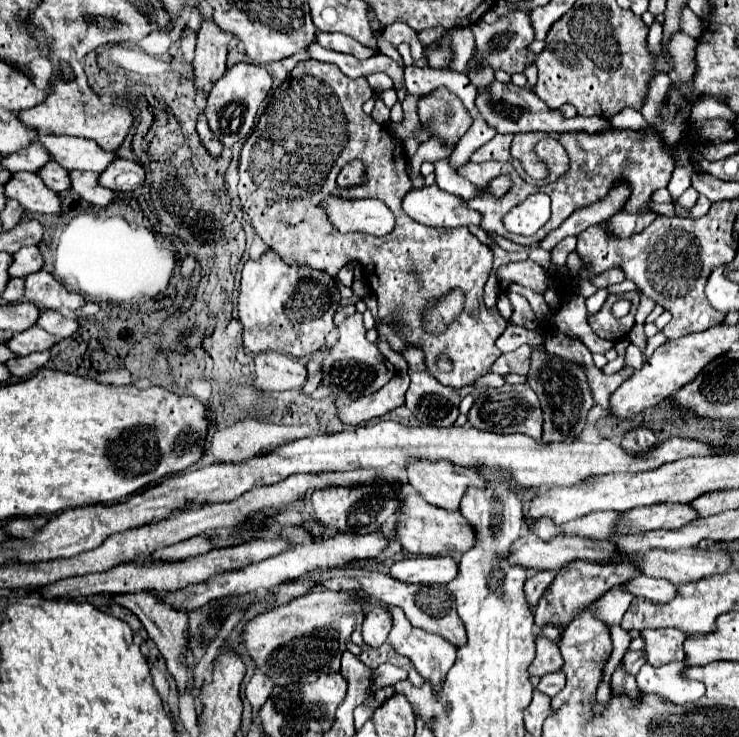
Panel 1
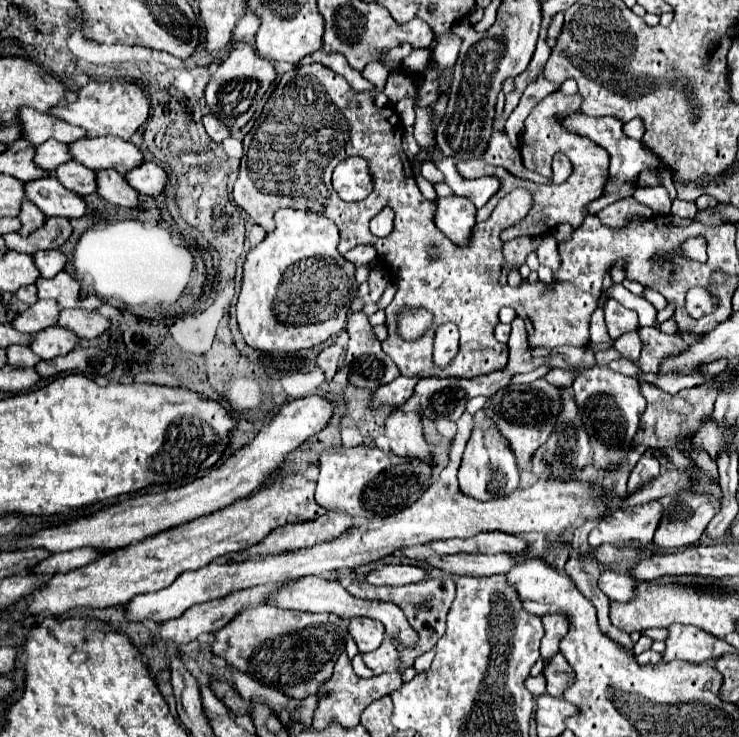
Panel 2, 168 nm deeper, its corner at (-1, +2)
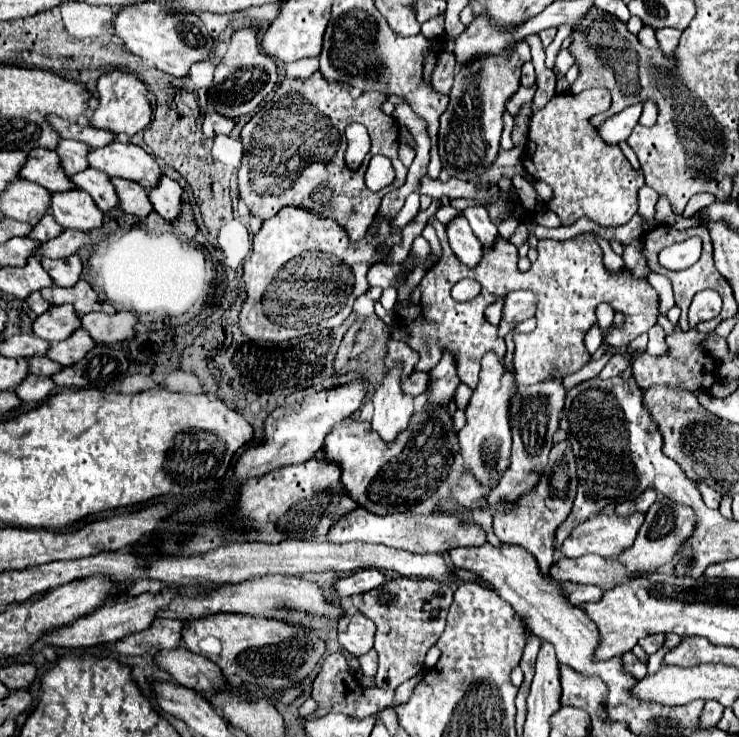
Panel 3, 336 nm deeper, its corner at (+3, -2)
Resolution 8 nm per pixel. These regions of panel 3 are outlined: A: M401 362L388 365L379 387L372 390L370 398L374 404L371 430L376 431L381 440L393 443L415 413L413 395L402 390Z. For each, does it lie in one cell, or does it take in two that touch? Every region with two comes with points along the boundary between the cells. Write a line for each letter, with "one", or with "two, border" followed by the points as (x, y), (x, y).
A: one

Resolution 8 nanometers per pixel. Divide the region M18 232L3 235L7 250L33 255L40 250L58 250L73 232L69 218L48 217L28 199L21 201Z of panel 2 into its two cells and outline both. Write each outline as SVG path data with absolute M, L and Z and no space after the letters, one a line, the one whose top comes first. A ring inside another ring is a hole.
M24 198L24 200L21 201L21 207L17 219L19 219L21 223L20 230L18 230L17 233L27 236L43 226L46 216L43 211L40 211L39 207L36 207L32 202L29 202L28 199Z
M55 216L46 218L43 226L30 235L10 232L4 234L3 238L7 250L33 255L40 250L58 250L58 247L71 237L72 232L69 218Z

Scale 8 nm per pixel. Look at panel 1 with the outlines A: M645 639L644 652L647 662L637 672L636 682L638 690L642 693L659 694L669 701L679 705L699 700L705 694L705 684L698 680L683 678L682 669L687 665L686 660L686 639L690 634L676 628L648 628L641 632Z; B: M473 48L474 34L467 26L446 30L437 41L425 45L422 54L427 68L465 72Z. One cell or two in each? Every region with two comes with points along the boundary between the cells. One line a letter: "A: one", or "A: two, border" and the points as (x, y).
A: two, border (684, 661), (666, 662), (658, 666), (647, 662)
B: two, border (447, 30), (452, 48), (450, 69)

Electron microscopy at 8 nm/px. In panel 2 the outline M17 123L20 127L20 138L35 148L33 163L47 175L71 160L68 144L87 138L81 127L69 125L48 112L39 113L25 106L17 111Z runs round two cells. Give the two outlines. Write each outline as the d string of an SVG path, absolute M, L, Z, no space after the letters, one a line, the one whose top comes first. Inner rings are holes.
M25 106L17 111L17 123L20 127L20 138L31 143L34 148L49 139L70 144L78 139L87 138L81 127L69 125L64 120L52 117L48 112L39 113Z
M49 139L35 147L33 163L49 175L54 173L57 167L71 160L68 151L68 144Z

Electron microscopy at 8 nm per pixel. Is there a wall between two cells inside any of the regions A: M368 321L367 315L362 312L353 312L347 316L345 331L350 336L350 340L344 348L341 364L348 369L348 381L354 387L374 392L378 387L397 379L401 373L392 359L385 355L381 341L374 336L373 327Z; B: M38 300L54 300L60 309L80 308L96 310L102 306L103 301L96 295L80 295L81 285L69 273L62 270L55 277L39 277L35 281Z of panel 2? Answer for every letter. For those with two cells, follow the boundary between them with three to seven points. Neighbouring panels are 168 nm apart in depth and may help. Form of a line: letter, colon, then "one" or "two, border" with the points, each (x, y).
A: one
B: one

